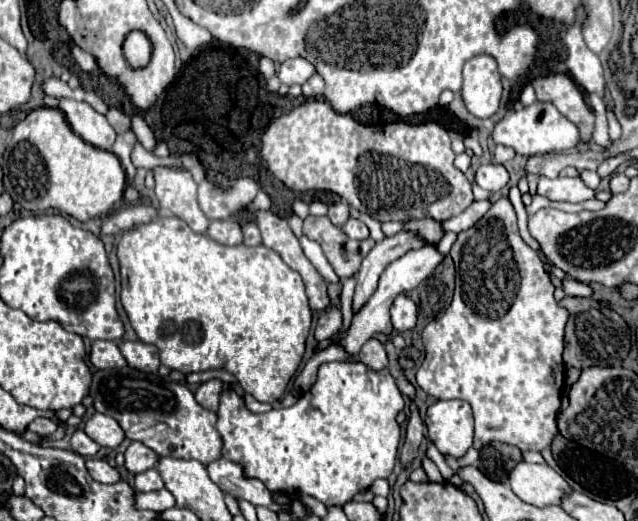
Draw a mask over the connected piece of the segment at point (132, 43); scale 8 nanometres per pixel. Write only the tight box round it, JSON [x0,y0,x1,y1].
[124,32,152,68]

